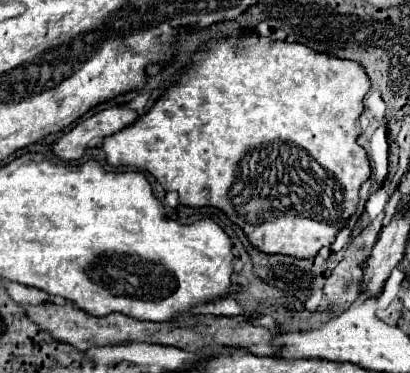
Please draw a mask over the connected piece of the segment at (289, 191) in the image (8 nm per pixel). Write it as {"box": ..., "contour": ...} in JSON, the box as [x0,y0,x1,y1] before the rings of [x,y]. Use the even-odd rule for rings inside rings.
{"box":[103,34,371,258],"contour":[[[255,34],[241,36],[239,40],[219,40],[209,44],[209,50],[197,54],[197,62],[189,68],[189,74],[181,78],[181,82],[173,88],[169,88],[161,100],[155,102],[155,106],[137,118],[135,124],[129,128],[105,138],[103,152],[107,156],[107,164],[113,166],[133,166],[143,172],[151,172],[155,180],[169,192],[175,190],[181,198],[183,206],[201,208],[201,206],[213,206],[219,208],[229,216],[233,224],[237,224],[247,240],[265,254],[285,254],[291,258],[313,258],[317,252],[325,246],[331,246],[335,242],[337,232],[347,224],[347,220],[355,214],[359,204],[359,188],[365,180],[371,176],[371,166],[367,152],[357,144],[357,136],[361,134],[359,116],[363,114],[363,98],[369,92],[369,76],[365,74],[363,66],[353,60],[341,60],[335,56],[319,54],[303,44],[297,42],[271,42],[269,38],[259,38]]]}

